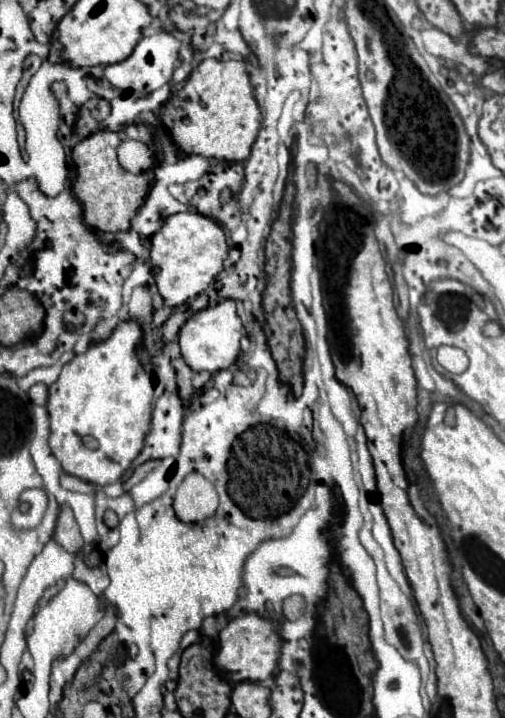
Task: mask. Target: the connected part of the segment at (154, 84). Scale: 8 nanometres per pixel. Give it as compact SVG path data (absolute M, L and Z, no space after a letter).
M155 33L151 37L143 37L135 51L121 63L113 63L113 65L107 65L105 67L105 79L117 87L117 89L123 89L123 91L139 91L139 93L151 93L159 87L163 87L165 83L169 83L171 75L173 75L173 69L175 69L175 61L179 57L179 49L181 49L181 43L179 39L175 39L171 33Z

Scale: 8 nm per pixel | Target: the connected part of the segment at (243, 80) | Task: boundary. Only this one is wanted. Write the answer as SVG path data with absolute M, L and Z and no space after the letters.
M215 59L201 61L187 83L163 103L159 119L169 129L181 159L201 155L217 163L245 161L261 127L261 111L253 99L245 63Z

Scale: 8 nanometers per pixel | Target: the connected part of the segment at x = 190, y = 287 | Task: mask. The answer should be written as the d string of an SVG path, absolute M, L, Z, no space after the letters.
M197 211L177 213L165 219L161 229L151 237L149 263L161 271L155 275L155 285L163 303L167 307L177 307L189 297L199 295L209 287L209 283L223 271L223 261L227 257L227 237L225 229L213 219L199 215Z

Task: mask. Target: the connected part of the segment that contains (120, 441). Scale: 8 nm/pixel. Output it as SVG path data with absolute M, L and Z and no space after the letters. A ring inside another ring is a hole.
M121 321L107 341L89 345L89 349L83 355L75 355L73 361L69 361L63 367L59 379L49 387L49 401L47 401L47 411L51 421L49 447L67 475L79 477L95 487L111 485L117 479L121 479L121 475L129 469L131 461L143 449L145 433L149 433L153 379L147 371L143 371L139 359L141 359L141 327L135 321ZM85 437L95 437L97 447L89 449L85 445Z

